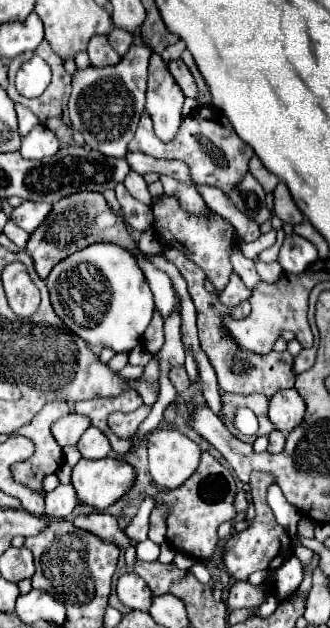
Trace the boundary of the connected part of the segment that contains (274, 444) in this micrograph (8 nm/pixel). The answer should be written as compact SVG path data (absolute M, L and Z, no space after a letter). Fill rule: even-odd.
M273 430L269 434L269 448L267 448L267 452L279 454L283 450L283 446L285 446L285 434L279 432L279 430Z

